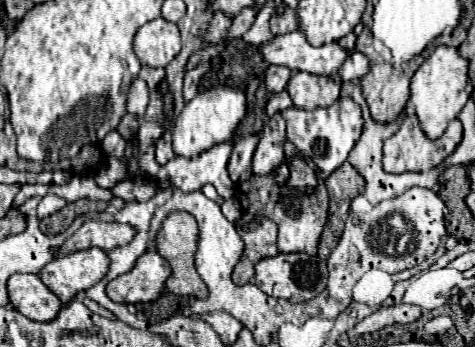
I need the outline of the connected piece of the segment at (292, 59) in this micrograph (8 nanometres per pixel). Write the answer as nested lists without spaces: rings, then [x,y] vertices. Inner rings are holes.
[[[296,30],[296,32],[274,36],[272,40],[264,42],[260,46],[260,54],[268,64],[286,66],[294,72],[302,70],[310,74],[330,76],[332,72],[340,70],[346,50],[340,48],[338,42],[314,48],[306,42],[304,34]]]

